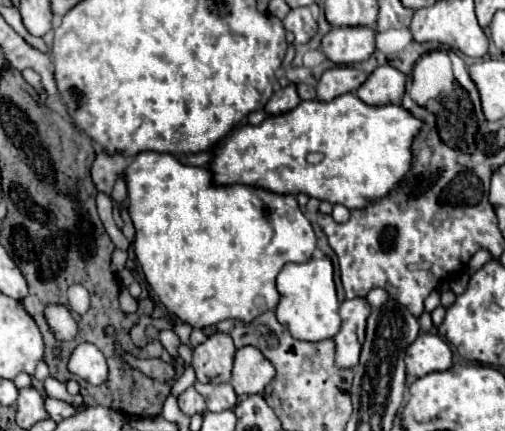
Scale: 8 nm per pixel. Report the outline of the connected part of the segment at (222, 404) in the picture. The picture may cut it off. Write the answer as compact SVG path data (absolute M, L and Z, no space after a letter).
M194 383L194 389L204 397L208 411L226 411L226 409L234 409L236 407L236 393L232 389L230 383L220 383L220 385L212 385L212 383Z

